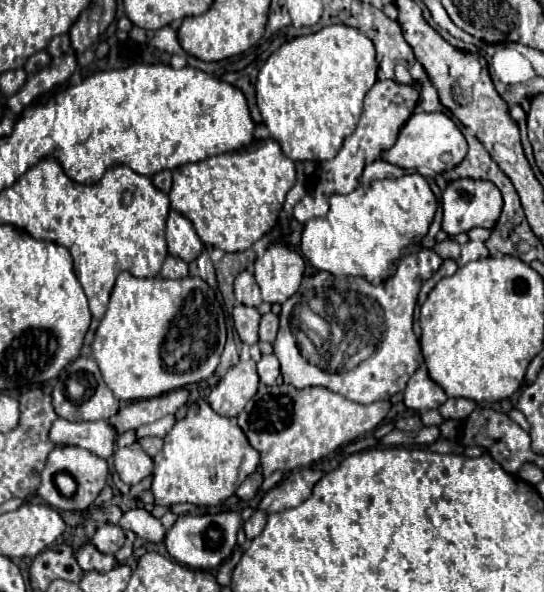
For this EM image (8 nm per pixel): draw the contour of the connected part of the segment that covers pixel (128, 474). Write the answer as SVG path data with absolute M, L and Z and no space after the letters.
M137 442L125 448L117 448L113 454L113 462L115 472L127 486L133 486L153 474L153 460L143 452Z

